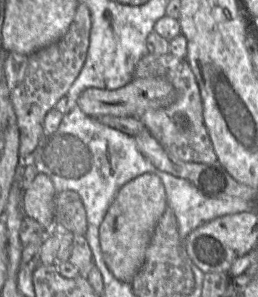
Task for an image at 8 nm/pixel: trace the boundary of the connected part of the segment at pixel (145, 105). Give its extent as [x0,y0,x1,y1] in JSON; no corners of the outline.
[78,77,176,117]

